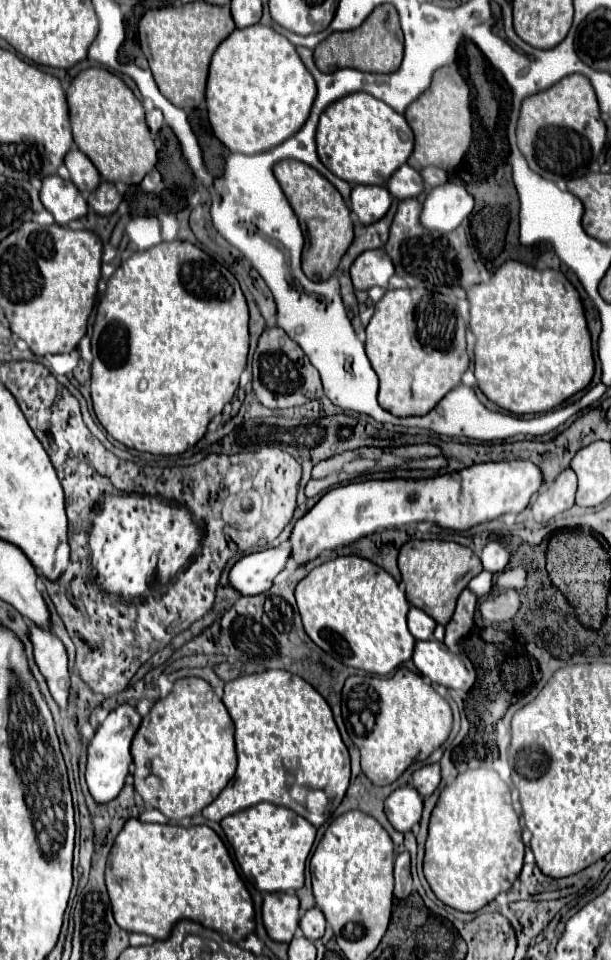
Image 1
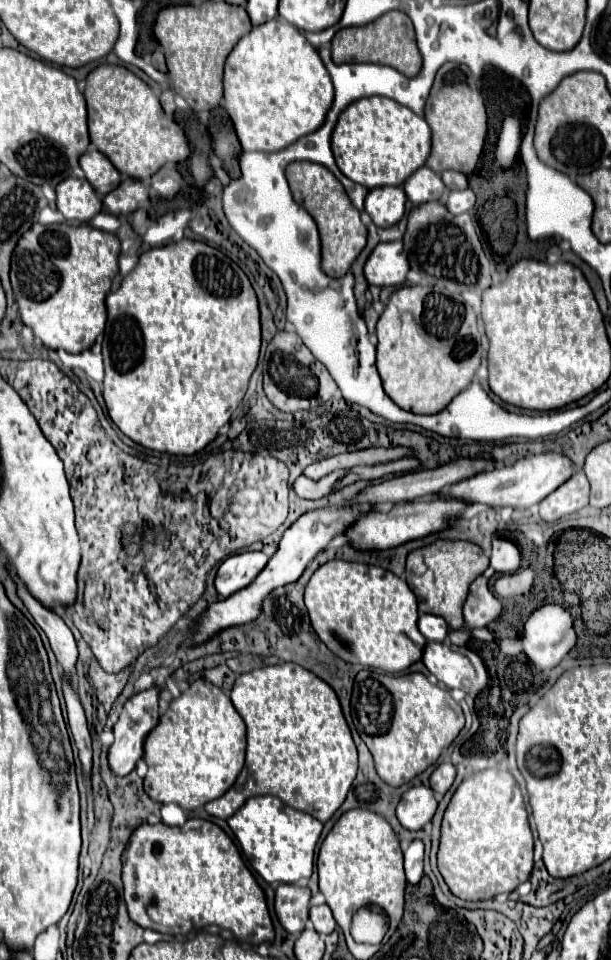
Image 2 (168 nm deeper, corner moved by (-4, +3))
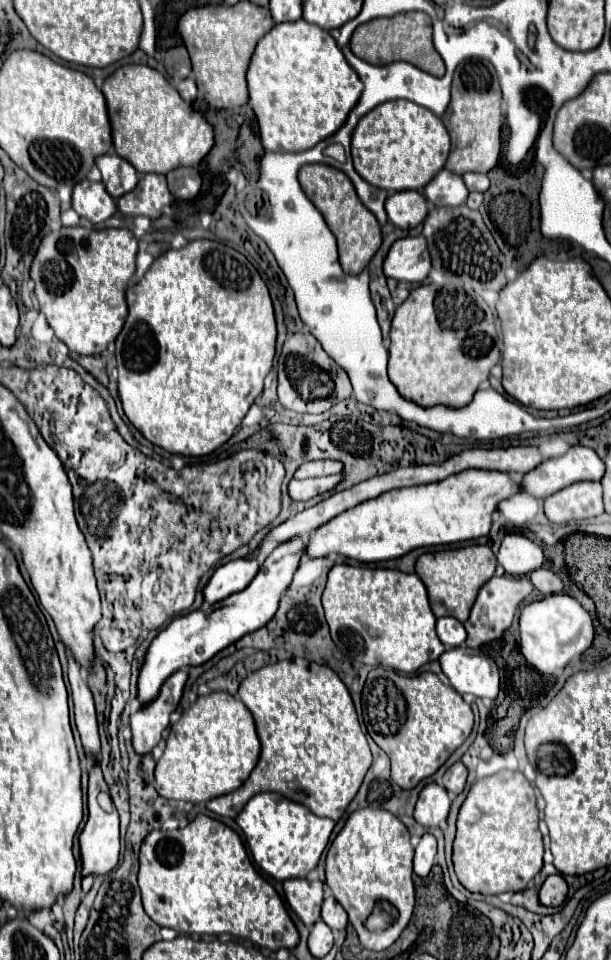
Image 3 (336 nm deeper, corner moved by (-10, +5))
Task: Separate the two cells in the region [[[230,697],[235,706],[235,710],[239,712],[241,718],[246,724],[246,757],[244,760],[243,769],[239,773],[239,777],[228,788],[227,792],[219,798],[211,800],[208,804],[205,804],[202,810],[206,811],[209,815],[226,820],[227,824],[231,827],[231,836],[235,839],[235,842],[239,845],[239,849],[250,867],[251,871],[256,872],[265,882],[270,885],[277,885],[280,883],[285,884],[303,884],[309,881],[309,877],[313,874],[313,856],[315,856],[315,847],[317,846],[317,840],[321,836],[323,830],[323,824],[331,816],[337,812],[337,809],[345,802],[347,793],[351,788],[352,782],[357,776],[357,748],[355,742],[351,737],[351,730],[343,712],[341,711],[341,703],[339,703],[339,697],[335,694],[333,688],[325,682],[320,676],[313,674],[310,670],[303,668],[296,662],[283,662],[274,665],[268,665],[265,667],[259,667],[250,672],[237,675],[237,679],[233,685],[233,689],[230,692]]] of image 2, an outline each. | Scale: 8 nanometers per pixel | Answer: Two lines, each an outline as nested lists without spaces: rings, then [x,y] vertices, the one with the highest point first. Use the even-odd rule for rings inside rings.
[[[283,662],[259,667],[237,675],[230,697],[246,724],[246,757],[239,777],[219,798],[205,804],[202,810],[209,815],[228,820],[246,800],[270,795],[291,808],[307,812],[325,823],[345,802],[352,782],[357,776],[357,748],[343,712],[339,697],[320,676],[296,662]]]
[[[270,795],[246,800],[226,822],[251,871],[256,872],[265,882],[275,886],[309,881],[313,874],[315,847],[324,828],[323,822]]]

